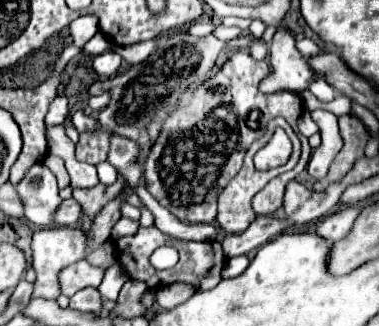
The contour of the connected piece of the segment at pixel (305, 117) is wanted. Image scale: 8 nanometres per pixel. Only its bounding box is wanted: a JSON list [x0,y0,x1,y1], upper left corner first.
[298,111,319,138]

